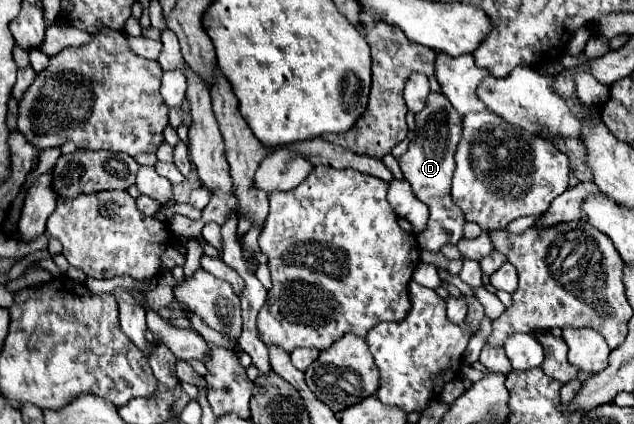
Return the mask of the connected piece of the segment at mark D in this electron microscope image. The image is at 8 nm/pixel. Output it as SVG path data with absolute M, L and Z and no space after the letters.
M431 93L427 99L427 107L415 115L417 129L415 139L409 143L409 149L399 157L399 167L403 177L411 183L419 201L423 201L431 215L427 229L417 237L419 247L439 251L447 243L457 243L463 237L465 217L457 205L451 201L451 177L455 171L455 147L461 139L461 115L453 109L453 105L441 93Z

